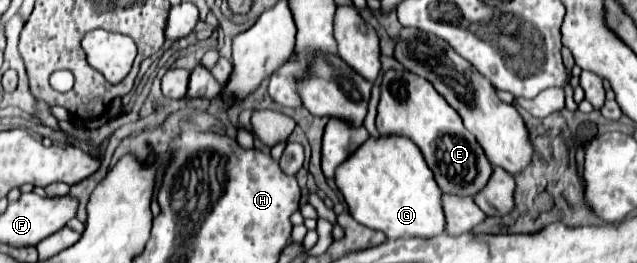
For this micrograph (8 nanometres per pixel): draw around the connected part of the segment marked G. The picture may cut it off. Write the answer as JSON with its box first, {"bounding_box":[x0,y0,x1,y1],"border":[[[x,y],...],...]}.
{"bounding_box":[335,136,445,240],"border":[[[403,136],[369,138],[345,164],[337,168],[335,182],[347,202],[351,216],[373,230],[381,230],[387,240],[397,238],[433,238],[445,234],[445,212],[441,204],[441,188],[433,180],[433,172],[425,168],[421,152]]]}

